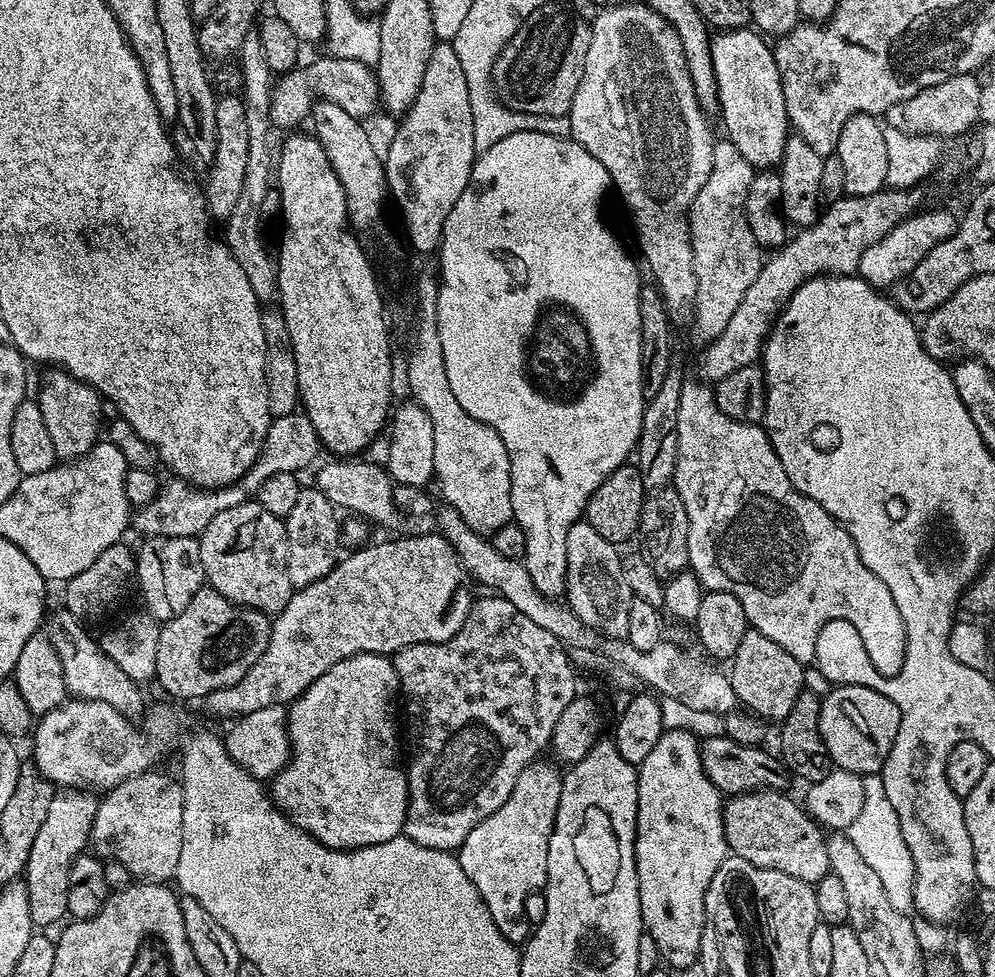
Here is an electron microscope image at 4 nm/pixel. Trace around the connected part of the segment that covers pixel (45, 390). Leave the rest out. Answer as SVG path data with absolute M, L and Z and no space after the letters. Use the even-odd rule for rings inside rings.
M56 366L44 376L44 381L40 384L40 396L38 395L38 403L42 410L42 419L46 421L46 430L50 430L50 438L54 441L54 450L57 457L61 461L71 462L76 459L77 456L84 456L92 445L97 443L99 434L102 432L102 424L100 428L100 403L102 403L102 397L99 392L96 391L92 385L87 384L84 380L79 380L65 372L63 368Z

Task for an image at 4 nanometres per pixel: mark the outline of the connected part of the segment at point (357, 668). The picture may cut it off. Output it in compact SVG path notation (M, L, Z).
M359 652L326 670L322 678L318 678L306 691L293 700L288 713L288 743L290 755L288 764L270 781L272 803L283 812L292 823L303 832L310 834L318 842L328 848L347 850L349 848L365 848L382 842L390 842L404 831L404 819L408 817L408 777L405 769L395 764L396 760L396 724L392 721L392 699L398 696L395 663L388 656L379 656L373 652Z

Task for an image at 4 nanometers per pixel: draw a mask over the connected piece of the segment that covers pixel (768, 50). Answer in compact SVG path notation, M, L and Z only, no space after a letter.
M751 27L721 31L711 37L719 111L724 112L727 139L756 170L772 170L786 150L790 125L782 94L780 71L769 41Z

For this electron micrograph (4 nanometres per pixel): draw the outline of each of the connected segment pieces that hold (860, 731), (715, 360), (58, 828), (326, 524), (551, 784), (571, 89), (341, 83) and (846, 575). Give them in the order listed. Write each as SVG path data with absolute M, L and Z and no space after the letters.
M841 684L831 690L833 692L820 701L820 733L826 742L826 750L833 765L863 777L879 773L898 738L900 711L896 701L886 698L886 694L878 694L878 690L870 686L861 684Z
M889 187L872 196L845 195L843 199L829 203L821 211L820 219L809 228L799 229L788 243L775 249L769 255L772 257L761 263L758 278L750 282L750 290L746 290L742 302L738 302L734 318L726 322L722 334L714 337L701 354L700 370L706 376L704 378L715 382L756 364L762 356L762 345L788 299L816 276L853 275L860 267L862 254L917 211L918 205L912 194L906 188Z
M65 787L57 791L50 802L46 822L42 822L42 827L38 829L38 834L34 838L34 846L30 846L26 883L33 925L56 923L59 925L65 919L68 911L66 890L72 863L89 847L92 838L98 800L95 795L93 797L91 795L93 793L83 787Z
M316 486L305 487L298 494L298 503L284 520L286 530L286 562L290 570L290 582L293 589L299 590L326 578L330 570L338 563L336 551L342 545L342 520L338 509L331 504Z
M544 758L528 764L526 770L518 774L510 798L506 798L494 814L478 822L458 850L462 870L466 870L466 878L474 882L482 902L486 902L494 926L517 946L523 945L530 935L523 903L528 895L541 891L548 882L548 843L556 825L564 785L561 769L552 764L547 764Z
M556 2L534 10L492 62L492 82L501 101L516 112L567 116L582 82L591 37L589 21L579 18L568 8L559 8Z
M324 54L321 60L316 60L313 64L306 64L283 73L278 80L280 88L272 88L270 116L277 129L292 128L295 124L302 123L307 116L309 119L310 113L321 100L329 100L342 106L346 114L361 122L367 121L367 116L374 115L376 108L378 112L381 107L380 87L376 81L376 73L369 65L357 60L337 60L328 54Z
M685 383L681 390L681 401L675 404L676 423L674 429L677 432L677 458L674 477L674 487L686 506L688 515L688 568L700 580L701 584L709 592L725 592L734 594L738 602L742 602L742 610L746 610L746 618L749 625L755 631L766 634L770 642L778 642L786 654L794 654L794 658L802 665L808 666L816 659L816 647L818 646L818 634L822 626L826 626L831 620L845 620L858 630L858 638L862 638L862 646L866 646L866 654L870 654L870 662L883 676L896 676L904 668L906 658L906 626L902 622L902 614L898 614L898 606L894 606L894 598L890 598L890 590L886 585L874 578L870 570L862 562L850 534L836 519L826 511L818 502L814 502L805 492L800 492L790 482L786 470L782 470L782 462L778 454L772 449L772 437L759 423L746 420L735 420L720 412L716 405L713 389L707 383Z

